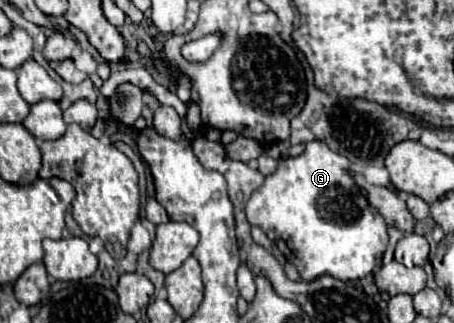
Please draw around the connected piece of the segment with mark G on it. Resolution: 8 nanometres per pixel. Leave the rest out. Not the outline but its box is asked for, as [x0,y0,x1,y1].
[245,142,387,280]

